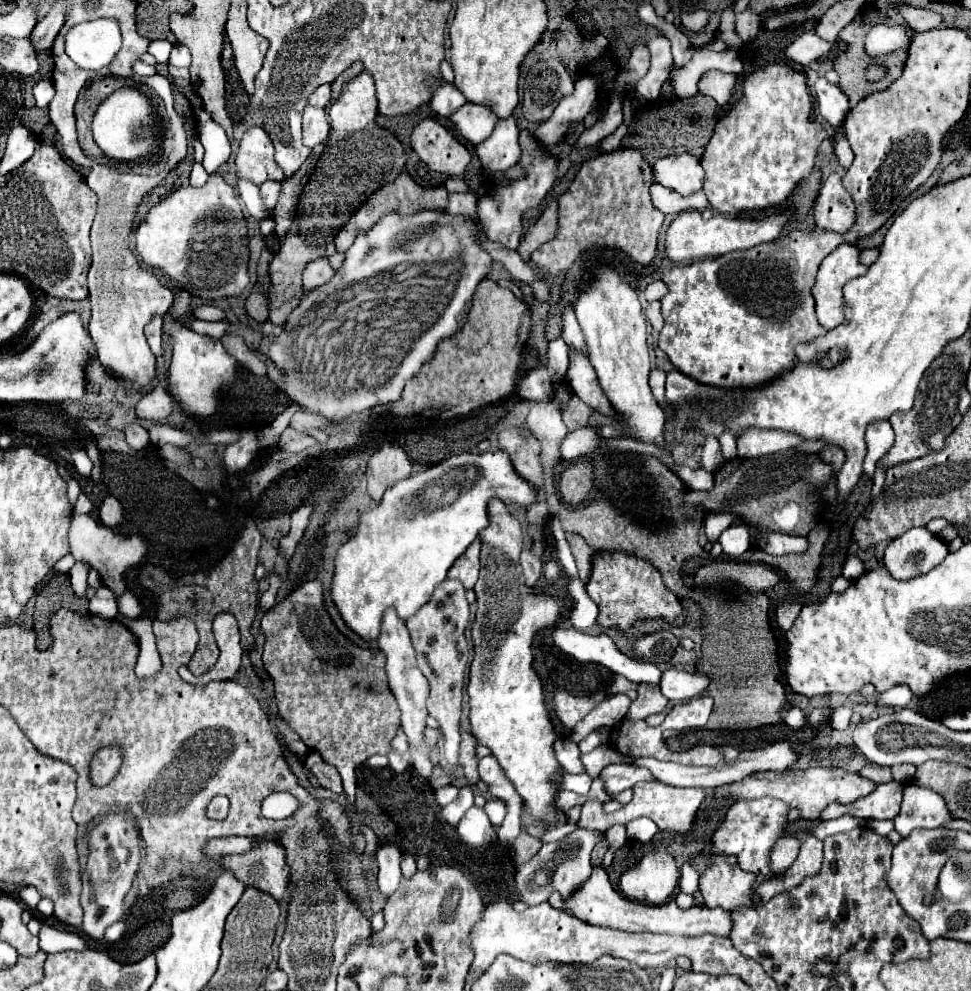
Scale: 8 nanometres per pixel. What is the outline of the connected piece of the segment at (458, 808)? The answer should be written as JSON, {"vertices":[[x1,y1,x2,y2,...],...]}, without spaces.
{"vertices":[[462,787,460,789,460,795,446,807,438,809,436,811,436,819,444,825,450,825,450,827,456,827,458,821,462,819,462,815,474,805,474,793,470,787]]}

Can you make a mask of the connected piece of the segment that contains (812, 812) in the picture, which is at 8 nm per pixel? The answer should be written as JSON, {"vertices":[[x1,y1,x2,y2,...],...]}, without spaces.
{"vertices":[[812,767,804,771,782,771,782,773,754,773,750,777,744,777,740,783,730,783,714,789,716,801,748,801,748,799,760,799,760,797,774,797,784,801,790,809,798,809,802,819,820,819,822,811,832,803,852,803,858,797,868,795,876,787,874,781,860,777,858,773,848,773,844,769,824,769,824,767]]}

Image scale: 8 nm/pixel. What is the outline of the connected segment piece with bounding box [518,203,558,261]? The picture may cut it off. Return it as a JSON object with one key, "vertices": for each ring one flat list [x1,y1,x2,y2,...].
{"vertices":[[558,203,548,205,548,209,542,213,542,217,528,229,526,237,522,239,522,243,518,247,518,255,524,261,530,261,530,255,542,243,546,243,550,237,554,237,554,233,556,233,556,213,558,213]]}

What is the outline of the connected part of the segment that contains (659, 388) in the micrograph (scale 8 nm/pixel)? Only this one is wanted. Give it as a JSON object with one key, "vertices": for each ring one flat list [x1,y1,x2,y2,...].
{"vertices":[[654,369,650,373,650,389,654,393,654,397,658,399,660,405,664,405,664,381,666,381,666,373,660,369]]}

